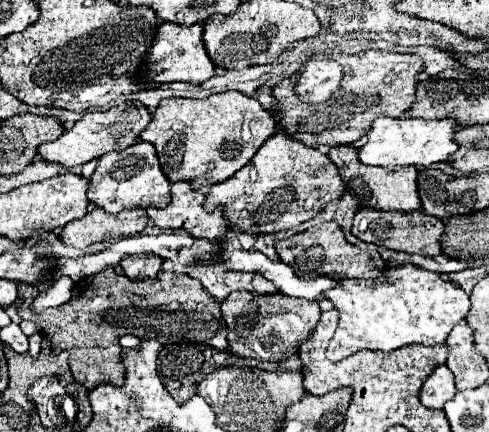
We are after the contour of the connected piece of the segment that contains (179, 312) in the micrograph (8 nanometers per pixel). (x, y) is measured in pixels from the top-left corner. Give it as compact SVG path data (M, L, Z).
M104 269L102 273L98 273L94 277L86 277L86 279L78 281L72 287L72 299L68 303L64 303L56 309L44 309L38 315L30 311L30 303L34 297L30 293L30 289L26 289L26 297L30 297L30 301L26 301L26 305L22 305L20 317L34 319L42 327L44 335L50 339L50 349L54 353L66 351L70 355L70 371L74 375L74 381L82 383L88 391L92 391L96 385L102 385L102 383L110 383L116 387L120 387L124 383L122 347L118 343L122 335L136 335L140 339L152 337L152 339L158 339L162 345L194 341L194 343L204 343L204 345L220 349L220 351L226 351L226 347L228 347L226 323L220 313L220 303L216 303L214 297L210 297L198 285L198 281L194 281L188 275L180 275L180 273L172 273L172 271L160 271L158 277L146 279L146 281L130 281L122 273Z

